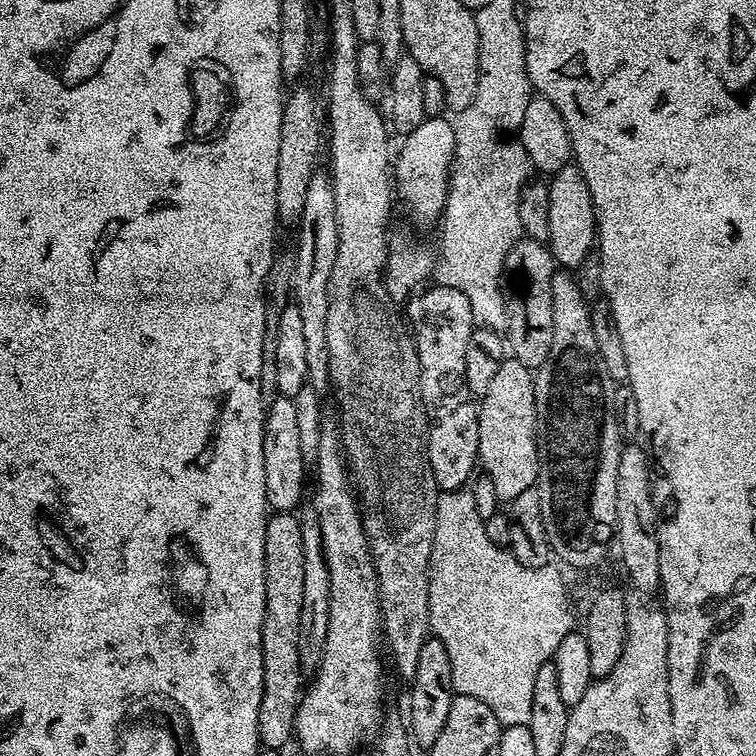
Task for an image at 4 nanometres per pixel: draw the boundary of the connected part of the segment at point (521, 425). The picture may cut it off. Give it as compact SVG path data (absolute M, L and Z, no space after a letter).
M506 358L498 366L486 394L479 397L478 464L483 475L494 482L494 494L510 502L522 490L536 487L540 476L540 451L536 445L536 395L533 369L515 358Z

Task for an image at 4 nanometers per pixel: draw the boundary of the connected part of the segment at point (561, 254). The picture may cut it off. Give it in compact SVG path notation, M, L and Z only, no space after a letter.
M575 163L551 173L547 186L550 194L550 234L546 243L561 269L575 270L587 256L593 255L597 243L596 211L590 198L590 186L586 186L586 178Z

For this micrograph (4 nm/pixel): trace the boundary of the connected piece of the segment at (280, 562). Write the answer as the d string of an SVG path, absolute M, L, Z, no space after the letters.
M272 512L269 515L266 522L266 558L264 559L264 565L266 566L266 610L264 611L264 621L262 622L262 704L258 706L258 734L263 747L283 749L285 747L284 743L293 739L296 730L296 711L300 705L302 695L302 684L300 688L300 682L303 673L299 658L299 623L301 621L305 567L303 565L302 526L300 525L299 515L291 512Z

